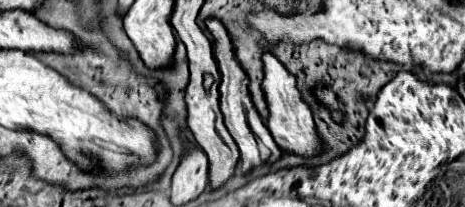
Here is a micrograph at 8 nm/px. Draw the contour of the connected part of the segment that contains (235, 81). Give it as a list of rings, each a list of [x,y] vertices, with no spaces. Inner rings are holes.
[[[207,19],[207,29],[215,41],[215,57],[219,61],[219,71],[221,71],[221,111],[225,117],[225,127],[229,129],[233,141],[237,143],[239,151],[241,151],[241,161],[243,161],[243,171],[251,171],[253,167],[257,167],[261,163],[261,151],[259,147],[265,145],[271,151],[271,161],[275,161],[279,157],[279,147],[275,145],[273,137],[269,135],[269,129],[265,127],[265,123],[261,123],[259,113],[255,111],[249,91],[247,91],[247,75],[245,71],[239,67],[239,63],[233,59],[233,49],[231,49],[231,41],[229,35],[225,31],[225,27],[217,21],[217,19]]]

